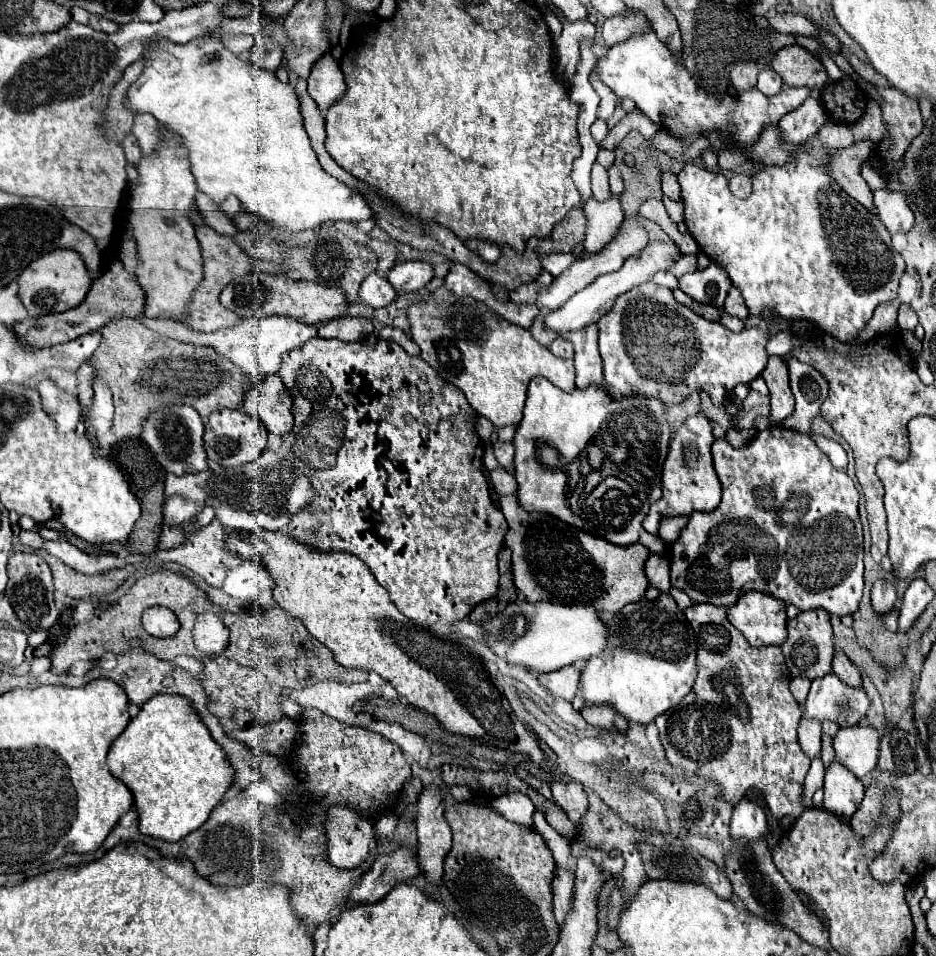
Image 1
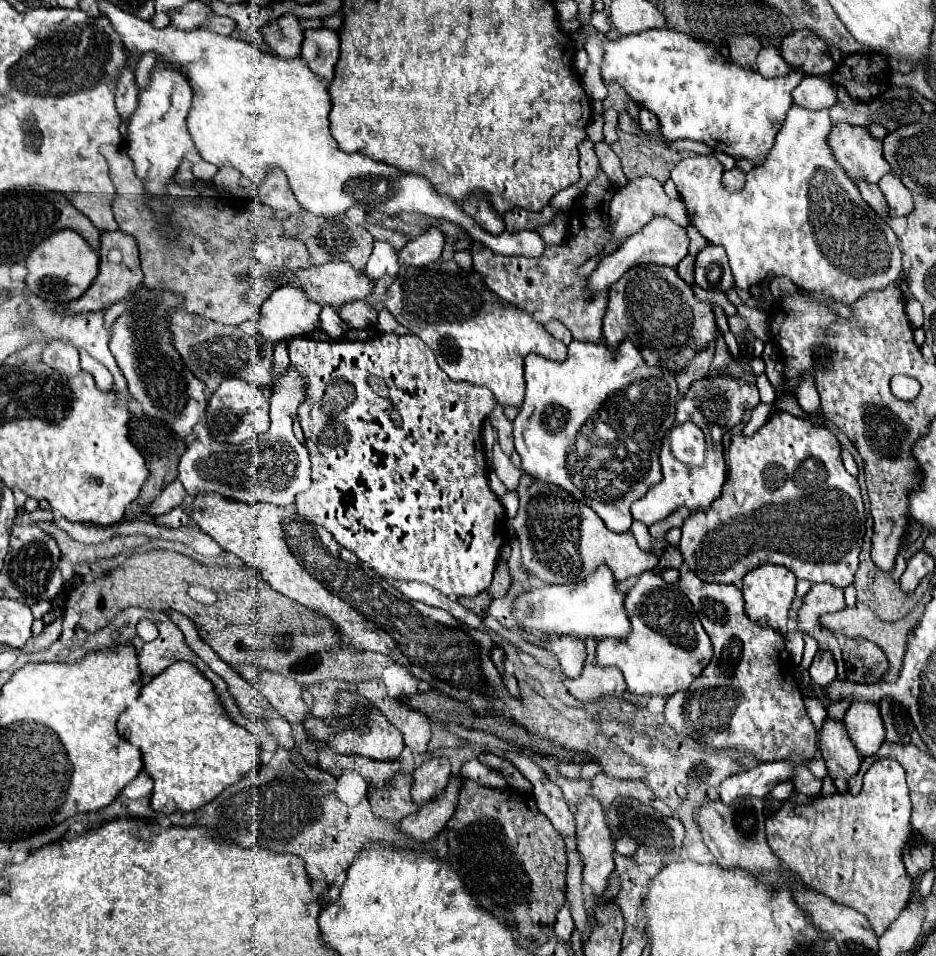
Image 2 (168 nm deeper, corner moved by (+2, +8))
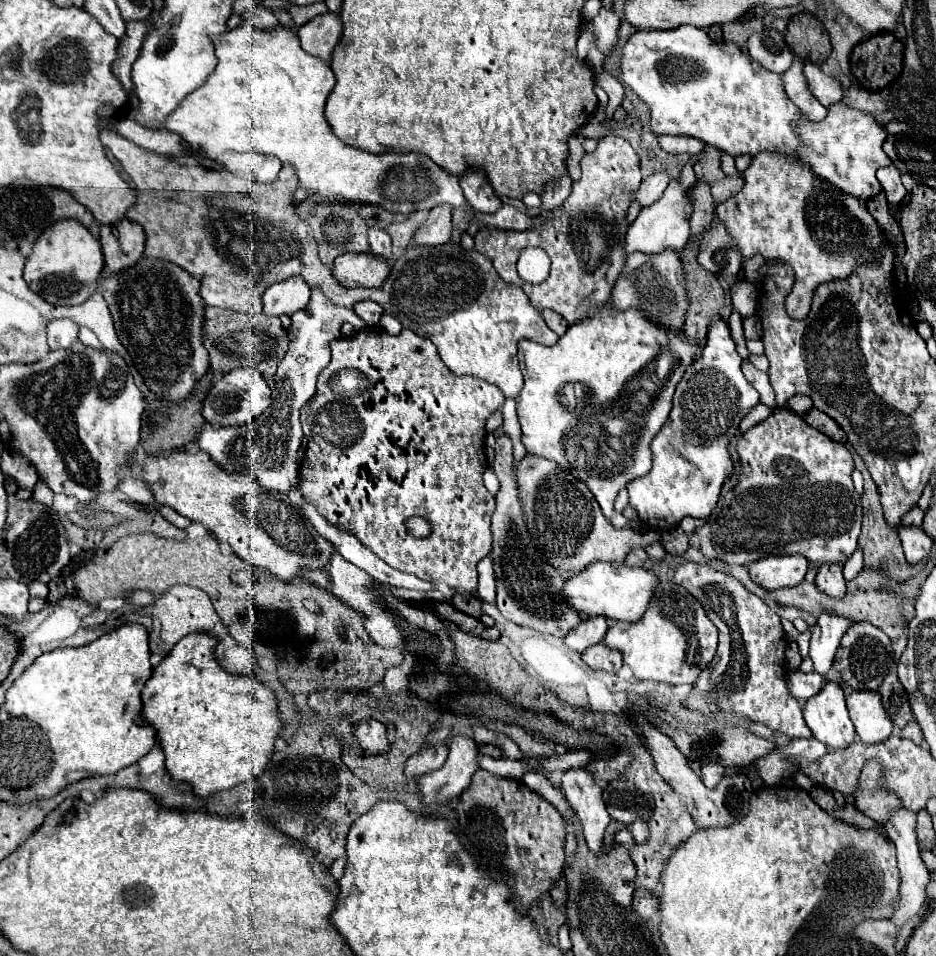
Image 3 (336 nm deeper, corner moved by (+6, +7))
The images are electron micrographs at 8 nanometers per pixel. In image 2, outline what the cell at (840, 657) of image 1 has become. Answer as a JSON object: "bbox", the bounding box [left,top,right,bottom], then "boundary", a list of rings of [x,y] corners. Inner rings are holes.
{"bbox":[843,639,889,683],"boundary":[[[847,639],[843,643],[843,661],[847,679],[853,683],[879,683],[889,669],[881,649],[865,639]]]}

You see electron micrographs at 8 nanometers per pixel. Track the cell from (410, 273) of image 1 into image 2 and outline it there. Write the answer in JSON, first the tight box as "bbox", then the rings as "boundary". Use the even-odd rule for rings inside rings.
{"bbox":[399,227,445,267],"boundary":[[[431,227],[421,237],[409,241],[399,251],[399,263],[405,267],[425,267],[427,263],[435,263],[441,257],[445,245],[445,237],[439,229]]]}

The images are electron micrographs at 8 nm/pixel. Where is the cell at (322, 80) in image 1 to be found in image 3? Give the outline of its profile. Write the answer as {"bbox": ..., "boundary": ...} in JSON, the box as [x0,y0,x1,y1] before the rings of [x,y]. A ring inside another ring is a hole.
{"bbox":[299,12,343,62],"boundary":[[[325,12],[299,28],[301,48],[305,52],[329,62],[331,52],[341,38],[341,28],[343,28],[343,24],[341,24],[339,14]]]}

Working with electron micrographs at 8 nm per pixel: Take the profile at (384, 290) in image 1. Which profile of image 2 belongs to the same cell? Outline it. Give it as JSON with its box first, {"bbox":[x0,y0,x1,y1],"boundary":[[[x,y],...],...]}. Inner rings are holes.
{"bbox":[365,241,399,283],"boundary":[[[385,241],[375,243],[373,253],[365,267],[365,275],[375,283],[377,279],[381,279],[385,275],[397,277],[397,271],[399,271],[399,263],[397,263],[397,253],[393,251],[393,247]]]}

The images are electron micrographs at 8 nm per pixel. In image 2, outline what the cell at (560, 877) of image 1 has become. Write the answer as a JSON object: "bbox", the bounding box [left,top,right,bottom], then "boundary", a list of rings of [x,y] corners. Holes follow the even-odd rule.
{"bbox":[553,903,573,939],"boundary":[[[565,903],[565,905],[561,907],[553,931],[555,931],[555,935],[561,937],[561,939],[569,939],[569,937],[571,937],[571,933],[573,933],[573,917],[571,917],[569,903]]]}

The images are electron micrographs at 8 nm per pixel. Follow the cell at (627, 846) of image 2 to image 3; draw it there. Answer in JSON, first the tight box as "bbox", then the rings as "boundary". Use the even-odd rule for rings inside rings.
{"bbox":[629,820,649,844],"boundary":[[[635,820],[635,822],[629,826],[629,830],[633,832],[633,838],[635,838],[637,844],[645,844],[645,842],[647,842],[647,838],[649,838],[649,826],[647,826],[647,822]]]}

